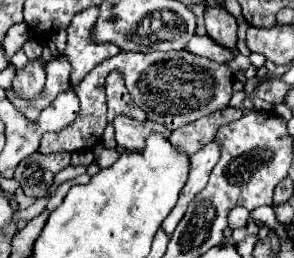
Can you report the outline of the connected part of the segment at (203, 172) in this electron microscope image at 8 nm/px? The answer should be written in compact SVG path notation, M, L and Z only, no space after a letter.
M207 144L205 148L201 148L199 152L195 152L189 158L189 178L187 178L187 184L181 190L181 196L179 196L175 208L169 212L169 216L161 224L161 228L163 228L163 232L167 236L173 234L173 230L179 224L179 220L183 218L189 202L205 188L205 184L209 180L209 174L213 170L213 166L217 164L217 158L219 158L219 146L217 144Z

